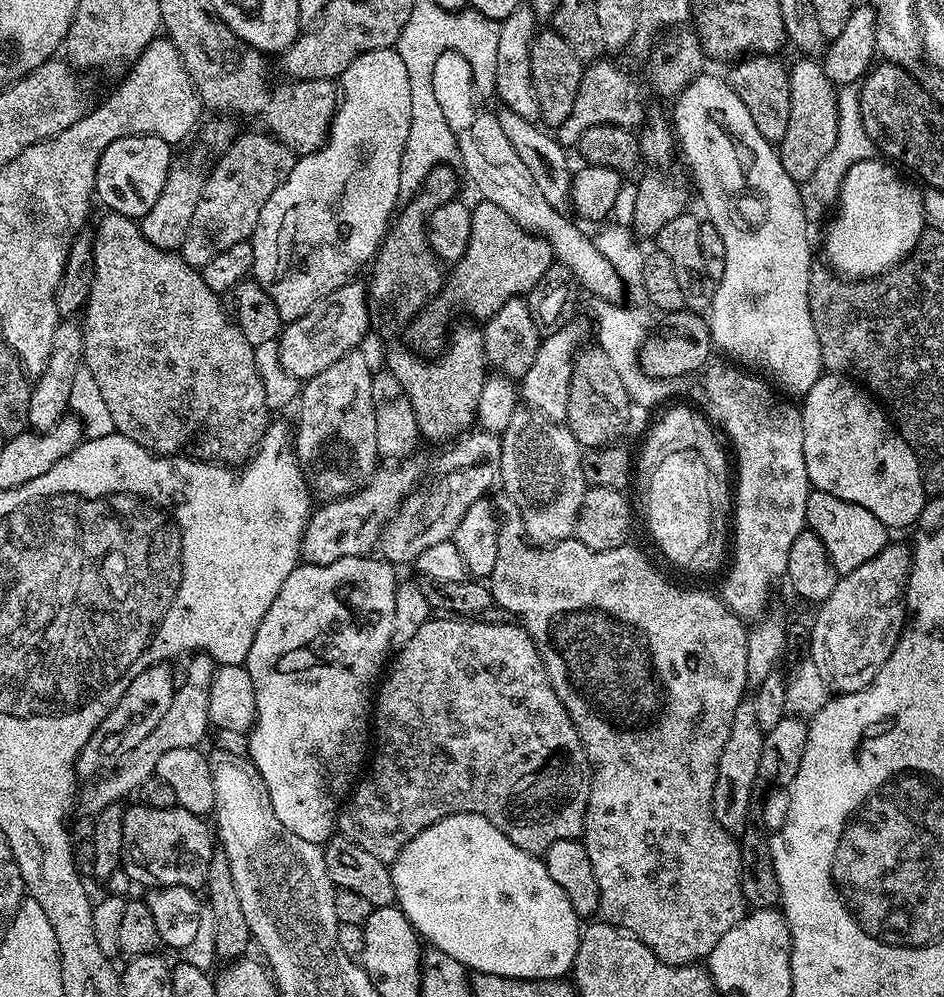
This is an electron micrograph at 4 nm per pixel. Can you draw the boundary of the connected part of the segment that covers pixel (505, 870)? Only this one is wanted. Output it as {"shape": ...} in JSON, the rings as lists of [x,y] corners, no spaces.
{"shape":[[[459,812],[434,822],[434,826],[426,826],[426,830],[422,830],[422,834],[410,838],[410,842],[406,842],[406,846],[398,854],[398,858],[392,861],[390,867],[396,891],[396,904],[404,911],[404,917],[411,922],[413,928],[431,947],[450,954],[450,958],[458,958],[458,962],[462,962],[465,968],[473,973],[485,972],[523,980],[559,980],[571,973],[582,931],[581,917],[576,915],[574,906],[570,906],[570,898],[566,898],[562,886],[558,886],[558,882],[554,882],[554,878],[550,878],[550,870],[546,870],[543,859],[539,855],[514,846],[514,842],[510,842],[510,838],[506,838],[506,834],[502,834],[502,830],[498,830],[490,822],[486,822],[486,818],[482,818],[478,814]]]}

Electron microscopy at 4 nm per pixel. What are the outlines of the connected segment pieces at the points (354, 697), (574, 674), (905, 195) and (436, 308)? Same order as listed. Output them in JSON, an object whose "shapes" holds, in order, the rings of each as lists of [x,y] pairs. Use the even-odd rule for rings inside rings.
{"shapes":[[[[366,555],[338,558],[338,562],[329,564],[301,563],[290,574],[290,578],[286,578],[286,582],[282,582],[282,590],[278,590],[278,598],[274,598],[270,610],[266,610],[266,618],[262,618],[262,622],[258,626],[254,636],[254,646],[250,646],[250,654],[246,661],[250,682],[254,682],[256,691],[256,723],[246,736],[248,740],[247,759],[251,760],[256,767],[266,786],[270,806],[274,806],[274,814],[278,814],[278,822],[282,822],[282,826],[286,826],[286,830],[290,830],[290,834],[298,834],[298,838],[321,846],[327,845],[328,841],[332,839],[334,829],[338,824],[338,813],[365,767],[366,753],[370,748],[370,717],[374,712],[374,685],[381,679],[382,669],[389,659],[392,648],[394,594],[398,583],[397,569],[383,558],[372,559],[371,555]]],[[[505,503],[504,514],[499,517],[497,530],[497,557],[490,575],[490,587],[495,607],[505,608],[509,617],[515,618],[520,627],[525,628],[528,636],[535,642],[540,651],[546,674],[552,683],[552,689],[562,702],[562,706],[570,714],[572,725],[578,730],[582,746],[588,755],[592,769],[592,785],[590,798],[584,815],[582,839],[586,846],[586,854],[590,854],[590,866],[594,866],[594,878],[598,878],[600,891],[599,915],[609,924],[617,924],[620,928],[630,930],[645,944],[655,945],[663,928],[668,928],[668,936],[676,948],[685,948],[692,952],[701,948],[704,954],[712,951],[712,947],[730,930],[734,915],[726,905],[716,905],[710,893],[715,890],[719,880],[733,879],[734,868],[728,865],[734,852],[724,848],[729,837],[724,827],[714,818],[712,795],[714,794],[714,778],[718,774],[718,758],[722,754],[722,746],[730,736],[730,722],[734,722],[734,710],[745,699],[744,688],[749,687],[748,671],[746,670],[746,646],[748,645],[749,629],[740,617],[724,604],[719,595],[707,592],[704,588],[679,588],[671,584],[638,549],[631,543],[618,546],[614,550],[590,550],[575,538],[560,540],[551,546],[537,546],[522,535],[518,527],[516,505]]],[[[880,158],[863,160],[846,170],[834,215],[827,221],[828,229],[824,232],[827,267],[837,276],[883,276],[916,249],[920,235],[926,230],[924,197],[921,190],[911,188],[895,170]]],[[[485,199],[479,203],[471,205],[470,242],[466,242],[466,254],[451,265],[439,293],[411,317],[407,343],[417,353],[436,354],[441,351],[442,341],[449,335],[453,323],[452,311],[455,308],[461,308],[468,315],[465,317],[473,321],[486,322],[506,302],[528,293],[554,262],[552,247],[541,236],[518,226],[502,206],[494,206],[494,202]]]]}

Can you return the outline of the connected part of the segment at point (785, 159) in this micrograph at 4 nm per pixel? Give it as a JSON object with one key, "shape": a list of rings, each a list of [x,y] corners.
{"shape":[[[800,58],[796,65],[791,65],[790,78],[790,122],[786,125],[786,134],[779,142],[780,161],[797,182],[809,180],[822,166],[822,158],[834,150],[838,138],[838,95],[837,85],[826,78],[823,63],[816,58]]]}

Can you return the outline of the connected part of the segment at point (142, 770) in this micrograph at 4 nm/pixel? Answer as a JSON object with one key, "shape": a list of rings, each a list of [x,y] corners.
{"shape":[[[196,654],[188,664],[188,677],[179,681],[174,698],[170,702],[170,710],[162,714],[162,722],[134,746],[128,755],[123,757],[107,774],[93,779],[92,784],[84,792],[84,808],[89,814],[101,812],[106,806],[119,804],[131,794],[139,793],[142,782],[155,776],[158,762],[162,754],[179,748],[194,748],[203,745],[204,735],[210,729],[210,686],[218,667],[217,661],[208,654]]]}

